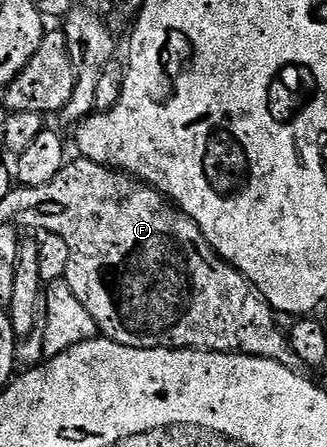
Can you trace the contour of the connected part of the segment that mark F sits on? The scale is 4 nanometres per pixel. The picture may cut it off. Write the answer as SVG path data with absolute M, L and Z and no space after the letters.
M79 157L68 162L67 166L49 181L49 201L39 203L37 207L29 207L27 215L23 213L22 226L27 229L35 228L39 233L48 235L60 235L65 237L65 243L69 245L69 269L65 279L69 289L77 293L77 301L89 309L89 315L98 325L102 338L111 339L115 343L120 343L126 347L136 347L137 349L161 349L171 347L174 351L219 351L222 355L256 355L262 359L272 359L281 365L285 365L290 371L302 372L305 365L301 357L297 357L291 351L291 344L288 336L281 328L275 324L276 312L263 299L263 294L246 279L243 274L230 263L226 263L219 253L211 248L209 241L201 233L197 226L184 211L179 210L166 195L162 195L154 187L147 186L146 183L110 167L103 167L99 163L94 163L88 159Z

